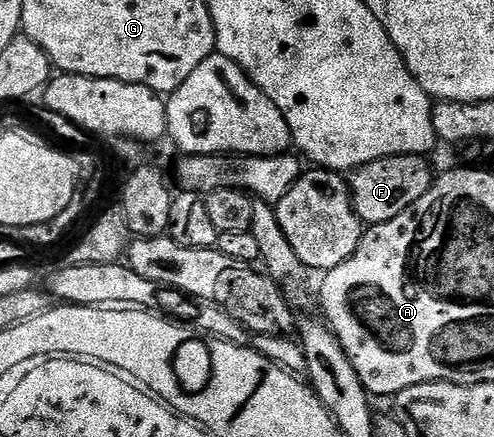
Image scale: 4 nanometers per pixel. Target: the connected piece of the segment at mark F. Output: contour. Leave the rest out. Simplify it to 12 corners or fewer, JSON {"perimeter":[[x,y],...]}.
{"perimeter":[[391,155],[351,172],[352,208],[377,227],[432,188],[422,155]]}

